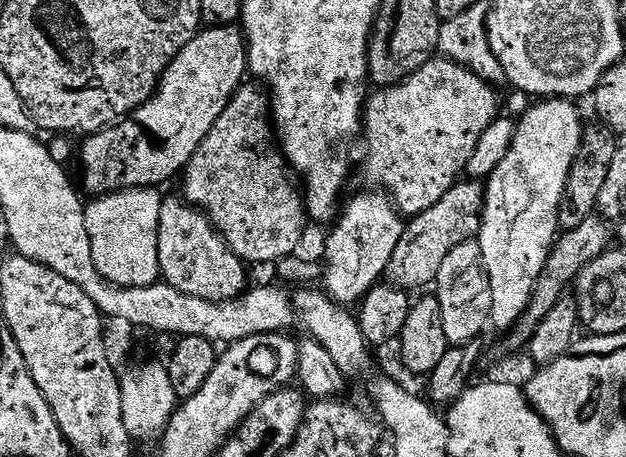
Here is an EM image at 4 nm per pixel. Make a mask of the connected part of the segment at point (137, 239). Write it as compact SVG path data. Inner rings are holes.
M152 188L118 190L87 203L84 212L94 264L105 280L120 286L148 286L161 281L158 236L162 198L156 194Z

